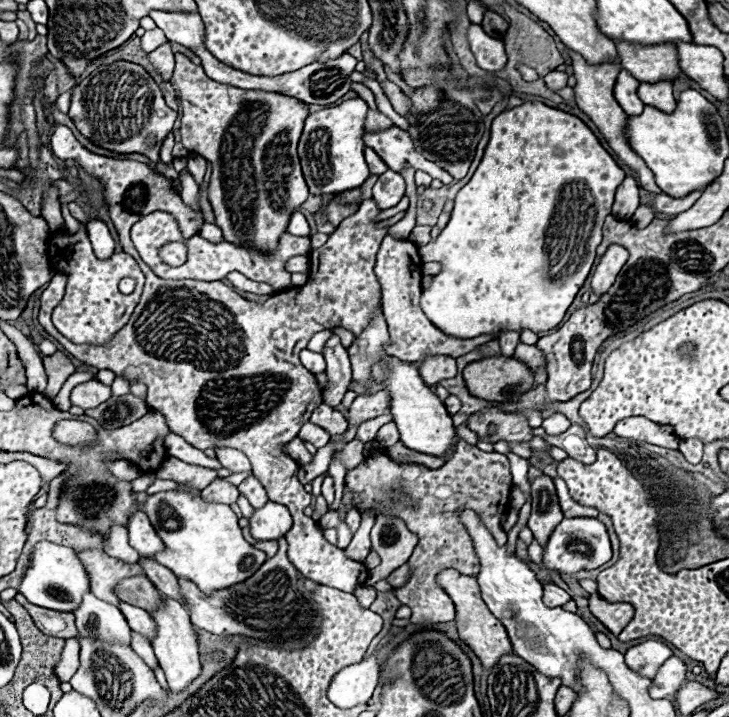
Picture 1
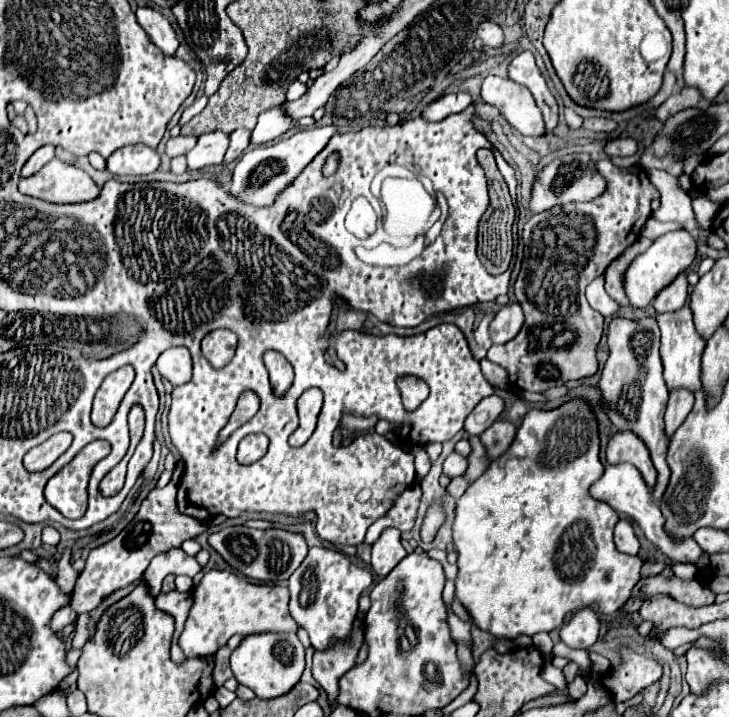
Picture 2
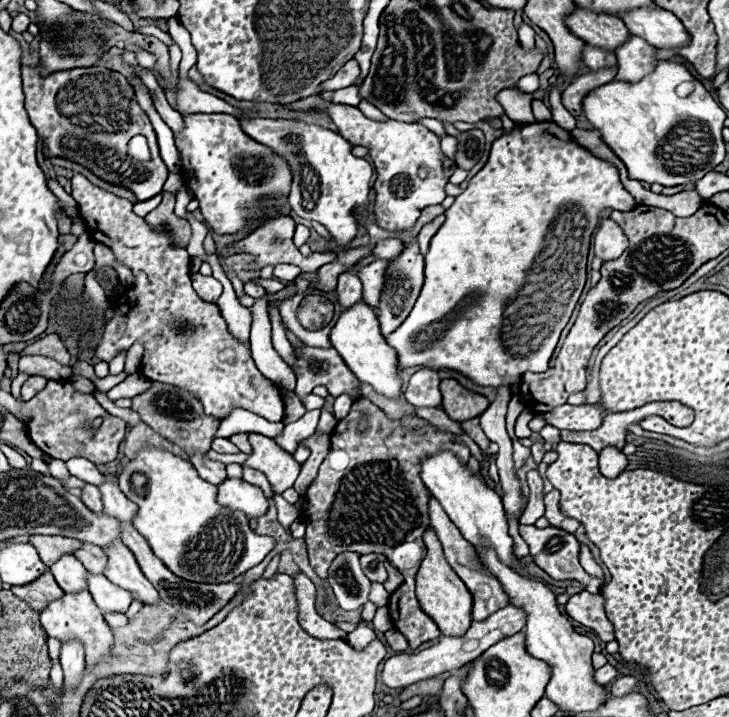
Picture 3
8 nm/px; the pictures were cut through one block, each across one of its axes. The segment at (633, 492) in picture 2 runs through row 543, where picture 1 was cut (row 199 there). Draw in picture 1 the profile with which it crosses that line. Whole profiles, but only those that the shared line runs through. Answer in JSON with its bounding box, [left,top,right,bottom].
[652,190,702,216]

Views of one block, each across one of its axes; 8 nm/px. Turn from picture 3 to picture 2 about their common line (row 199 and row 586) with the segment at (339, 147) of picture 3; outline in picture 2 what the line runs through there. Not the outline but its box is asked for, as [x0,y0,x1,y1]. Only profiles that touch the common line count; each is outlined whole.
[288,546,372,650]

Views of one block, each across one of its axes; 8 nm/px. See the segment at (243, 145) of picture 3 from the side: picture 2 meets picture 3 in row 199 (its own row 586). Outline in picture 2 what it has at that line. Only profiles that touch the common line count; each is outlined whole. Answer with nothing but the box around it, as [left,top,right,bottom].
[178,570,298,658]

